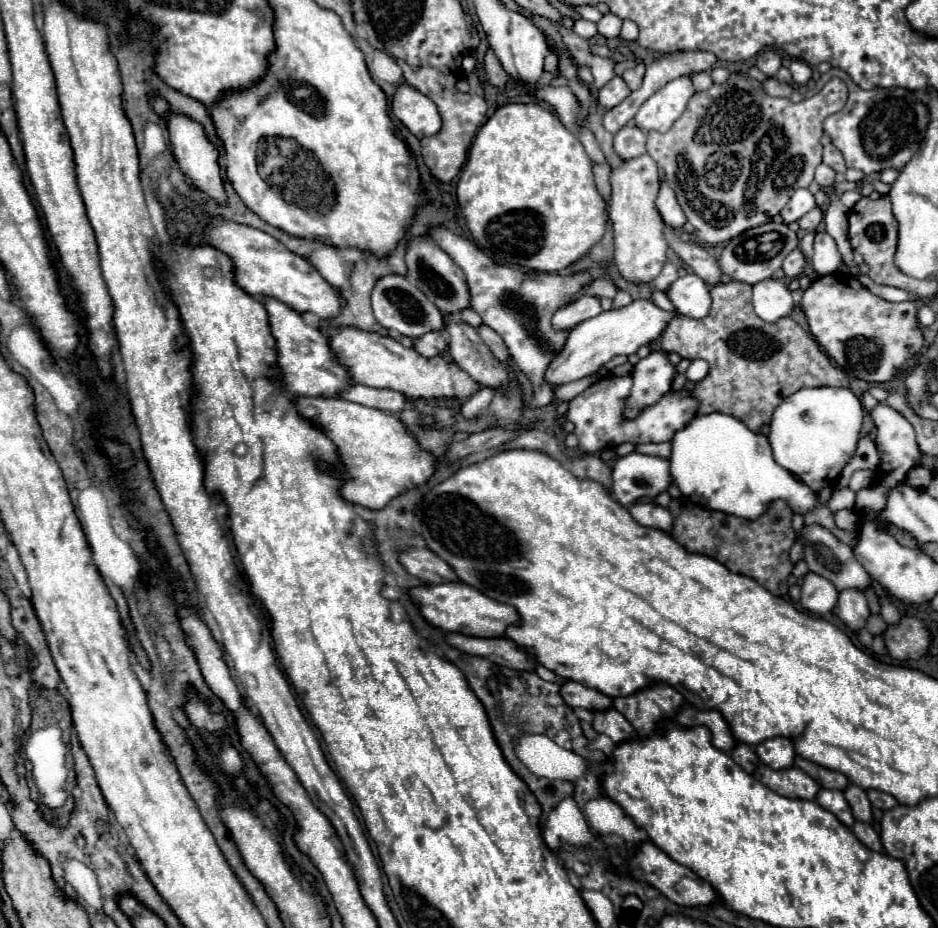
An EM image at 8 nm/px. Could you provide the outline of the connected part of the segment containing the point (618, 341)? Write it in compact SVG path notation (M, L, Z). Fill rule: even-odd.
M635 300L633 304L629 304L621 310L601 312L595 318L575 324L571 330L567 330L569 334L567 334L563 350L547 366L545 382L555 390L567 382L573 382L573 380L579 380L579 378L599 372L599 368L605 366L613 356L635 354L639 346L653 342L667 328L671 318L673 318L671 312L661 310L653 302Z

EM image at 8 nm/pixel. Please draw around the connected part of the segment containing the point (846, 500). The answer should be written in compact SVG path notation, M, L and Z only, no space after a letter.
M837 488L837 490L831 492L827 506L831 508L831 512L843 510L843 508L853 510L855 508L855 492L851 488Z

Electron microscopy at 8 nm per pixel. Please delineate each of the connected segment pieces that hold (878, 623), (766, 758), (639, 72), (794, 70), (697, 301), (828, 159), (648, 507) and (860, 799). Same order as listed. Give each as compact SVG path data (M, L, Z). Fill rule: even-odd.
M871 614L867 620L866 629L873 636L881 636L885 632L887 624L883 621L880 615Z
M769 738L765 742L761 742L755 748L757 756L761 762L765 762L769 768L789 768L793 766L793 758L795 758L795 748L791 740L785 738Z
M635 64L633 68L627 68L625 72L623 72L623 80L627 82L627 86L631 88L631 90L637 90L639 86L641 86L641 82L643 82L643 76L645 76L645 64Z
M793 60L791 62L791 66L789 66L789 70L791 70L791 74L793 74L793 80L797 82L797 84L807 84L809 80L811 80L811 66L807 64L807 62L803 62L803 60Z
M685 274L667 288L667 298L677 312L689 318L703 318L711 310L711 296L697 274Z
M833 144L825 146L825 150L823 150L823 162L827 166L831 166L835 172L845 172L847 170L845 158L841 156L841 152L837 152L837 148L833 148Z
M637 502L629 508L631 516L641 524L641 526L649 526L649 528L659 528L669 532L673 518L669 514L667 508L657 506L655 502Z
M849 782L849 784L847 784L847 788L843 790L843 794L845 794L845 800L849 802L849 806L851 806L851 810L853 810L855 820L871 822L873 814L871 814L871 804L869 804L869 800L867 800L865 790Z

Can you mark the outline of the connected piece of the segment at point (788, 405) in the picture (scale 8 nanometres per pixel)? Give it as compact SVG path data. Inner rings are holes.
M801 388L773 412L769 442L775 462L805 482L813 492L829 488L851 460L861 424L863 406L849 388Z

